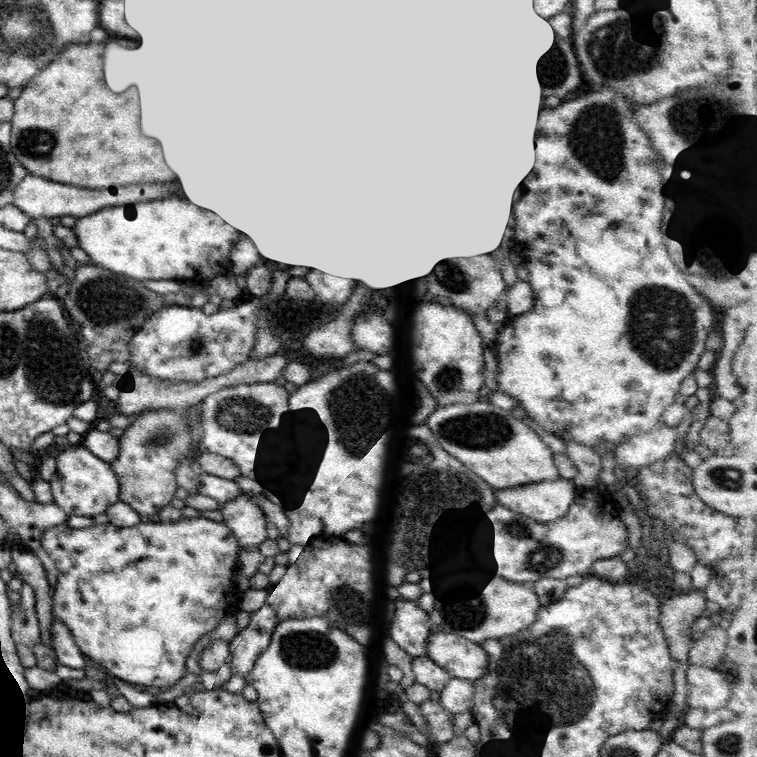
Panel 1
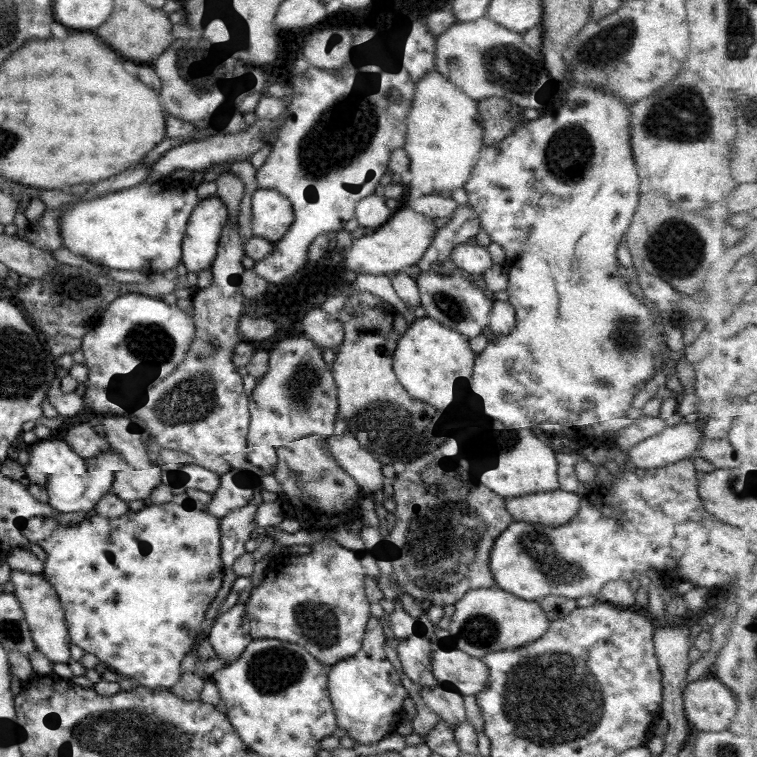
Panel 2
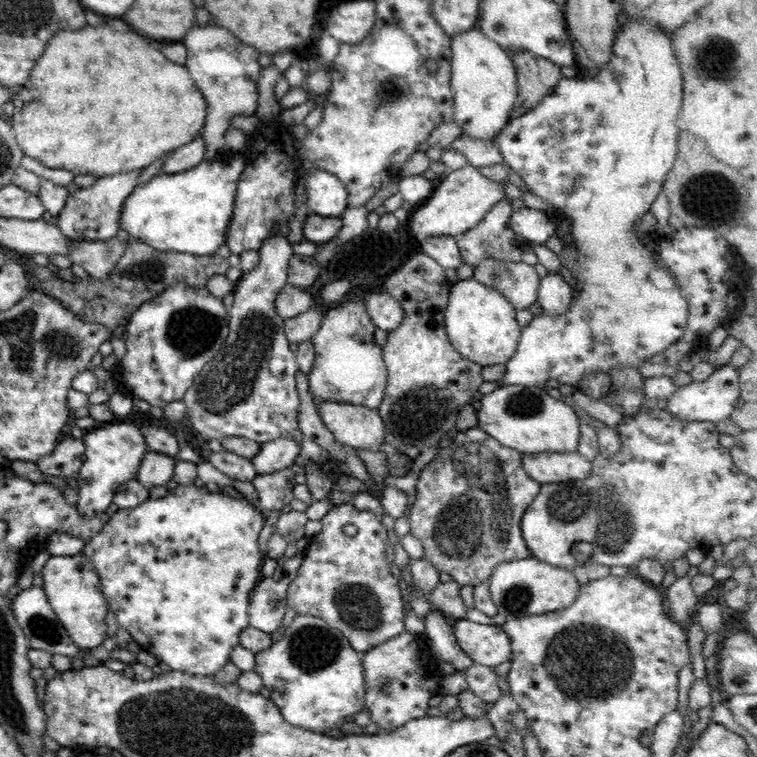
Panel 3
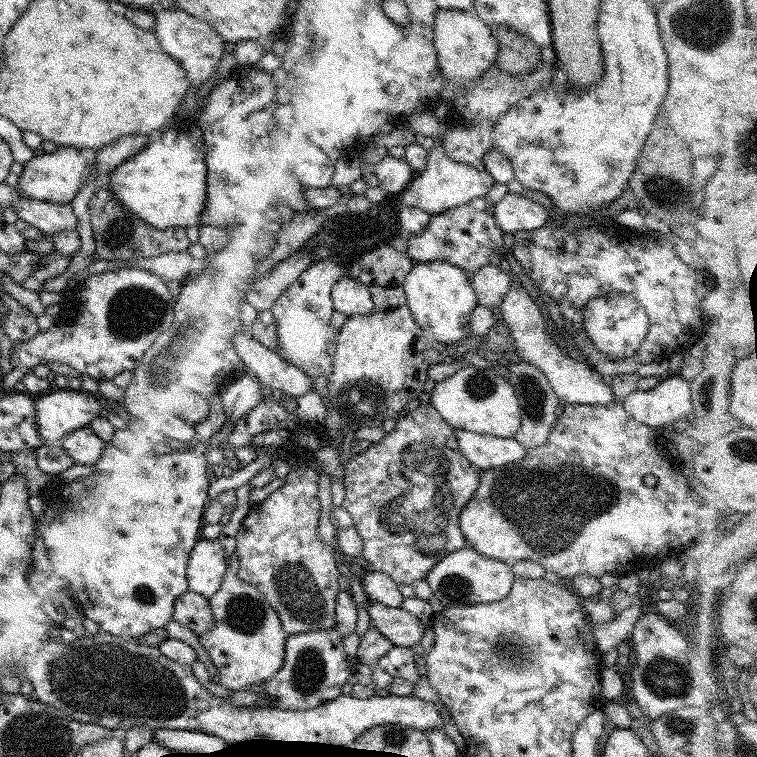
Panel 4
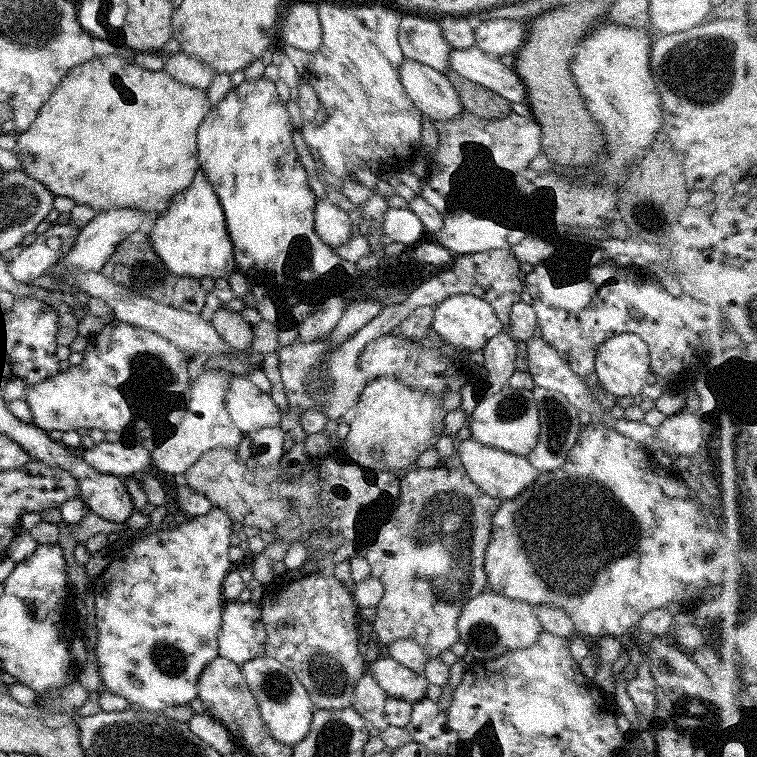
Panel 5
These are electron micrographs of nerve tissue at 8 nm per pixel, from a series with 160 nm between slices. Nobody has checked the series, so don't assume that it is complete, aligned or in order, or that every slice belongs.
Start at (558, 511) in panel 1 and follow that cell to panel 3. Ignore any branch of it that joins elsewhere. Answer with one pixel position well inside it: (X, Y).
(544, 468)

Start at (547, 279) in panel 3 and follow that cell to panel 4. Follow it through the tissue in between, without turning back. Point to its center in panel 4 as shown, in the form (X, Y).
(576, 383)

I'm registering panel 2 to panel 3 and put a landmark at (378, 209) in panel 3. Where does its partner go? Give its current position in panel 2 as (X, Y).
(337, 237)

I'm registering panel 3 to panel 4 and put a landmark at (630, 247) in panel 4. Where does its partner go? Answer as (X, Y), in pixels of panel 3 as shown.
(665, 245)

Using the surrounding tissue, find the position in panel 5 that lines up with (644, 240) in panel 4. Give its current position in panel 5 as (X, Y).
(638, 276)

